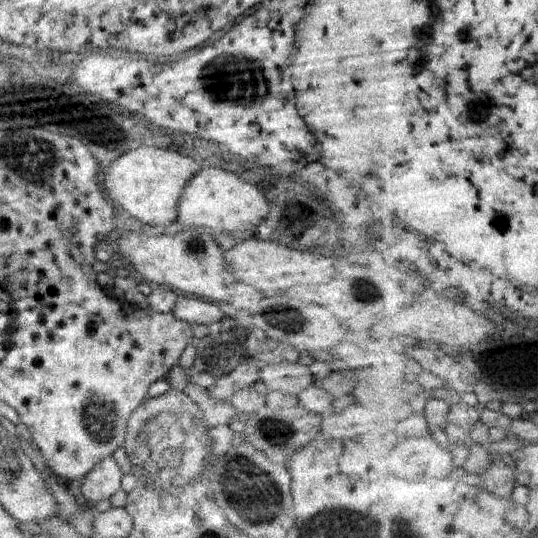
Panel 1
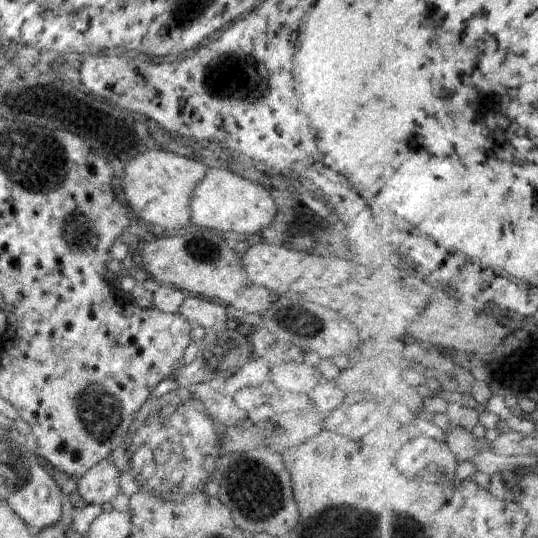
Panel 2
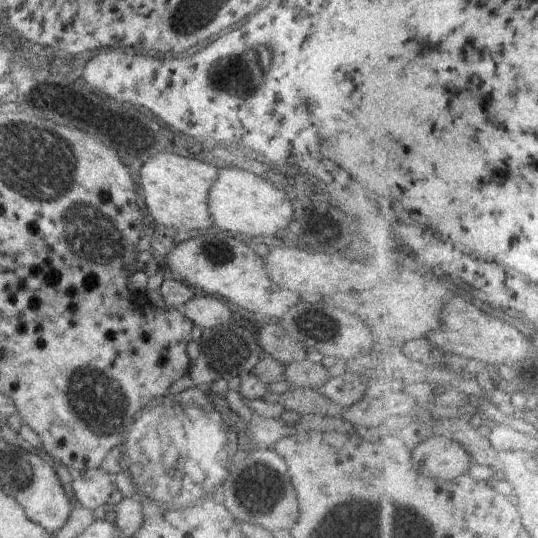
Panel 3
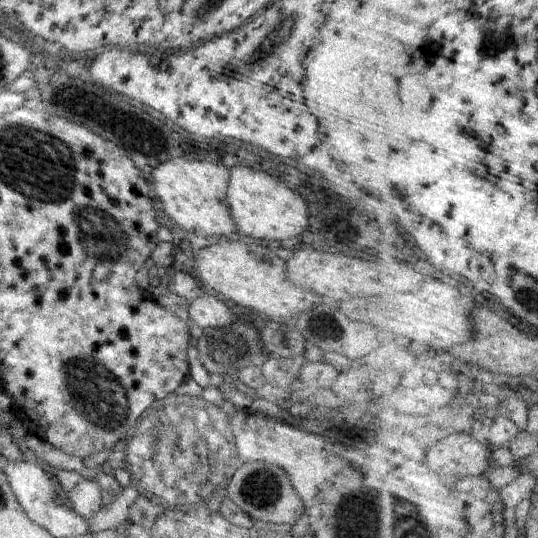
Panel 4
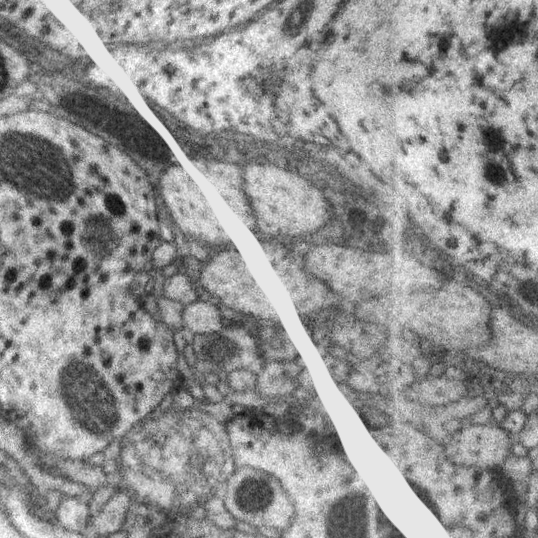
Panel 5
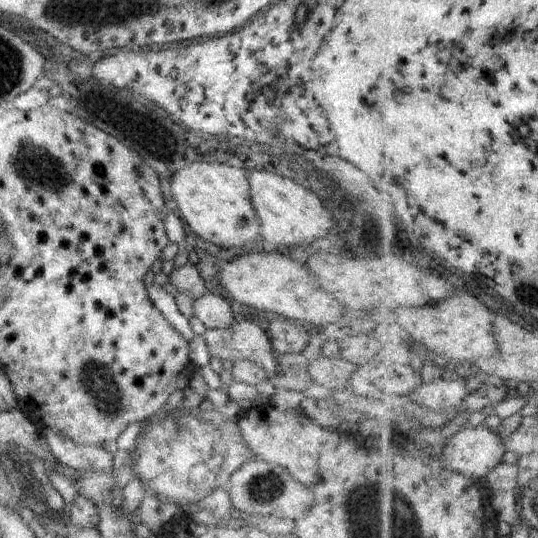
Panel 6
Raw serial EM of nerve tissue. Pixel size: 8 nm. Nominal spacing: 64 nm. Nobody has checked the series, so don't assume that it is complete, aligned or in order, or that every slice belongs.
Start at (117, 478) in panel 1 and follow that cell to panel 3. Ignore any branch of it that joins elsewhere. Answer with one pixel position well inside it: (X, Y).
(92, 489)

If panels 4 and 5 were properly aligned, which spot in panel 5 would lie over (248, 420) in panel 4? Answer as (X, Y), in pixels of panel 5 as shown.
(240, 426)

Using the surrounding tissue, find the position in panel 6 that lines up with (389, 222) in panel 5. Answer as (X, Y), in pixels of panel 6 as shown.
(378, 230)

